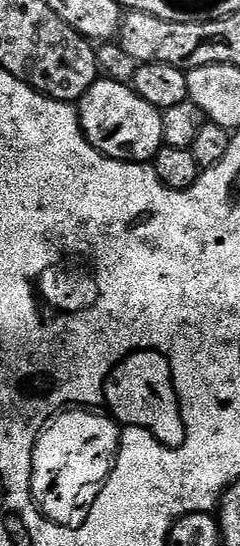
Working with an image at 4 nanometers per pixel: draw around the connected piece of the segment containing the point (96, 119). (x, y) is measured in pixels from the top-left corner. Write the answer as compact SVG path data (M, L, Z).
M98 78L79 100L79 114L87 141L100 155L124 163L152 164L165 146L161 110L143 101L143 97L139 97L130 84Z

